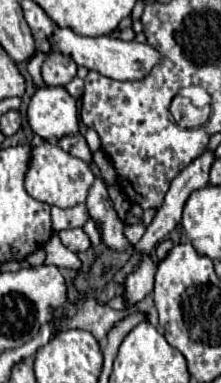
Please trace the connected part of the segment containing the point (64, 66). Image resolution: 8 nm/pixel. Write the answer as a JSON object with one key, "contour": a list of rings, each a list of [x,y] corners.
{"contour":[[[42,42],[40,50],[46,52],[46,60],[42,64],[42,80],[46,86],[66,86],[76,76],[76,64],[70,56],[52,54],[48,42]]]}

